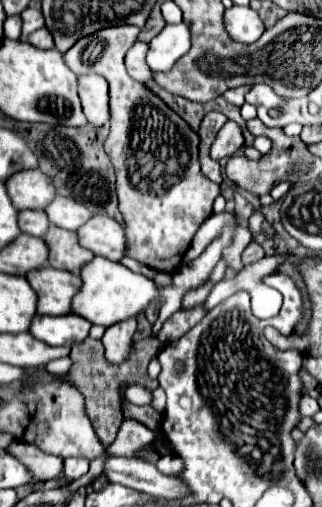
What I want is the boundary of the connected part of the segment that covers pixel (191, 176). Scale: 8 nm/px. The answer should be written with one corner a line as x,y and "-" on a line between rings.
133,25
101,29
81,37
63,53
63,61
77,75
97,73
109,83
111,133
105,141
105,151
117,173
119,211
127,235
125,255
153,269
175,273
193,235
201,223
213,215
213,201
219,195
219,185
201,177
197,133
157,95
127,75
123,57
137,41
137,35
139,27

